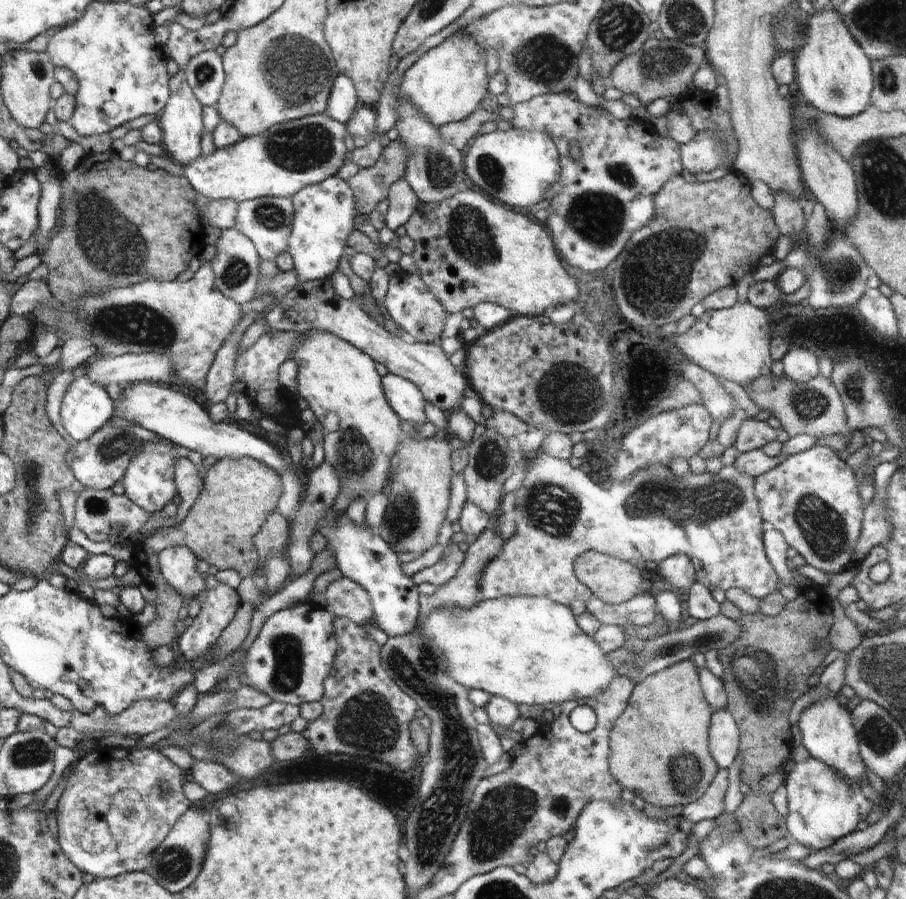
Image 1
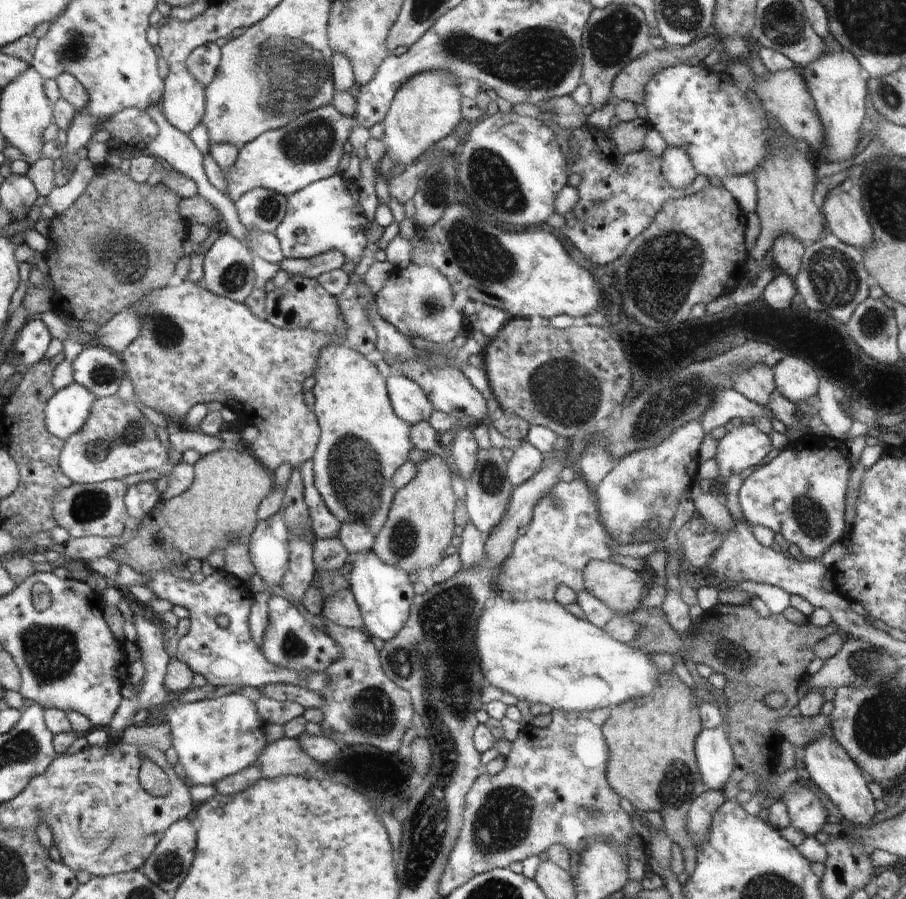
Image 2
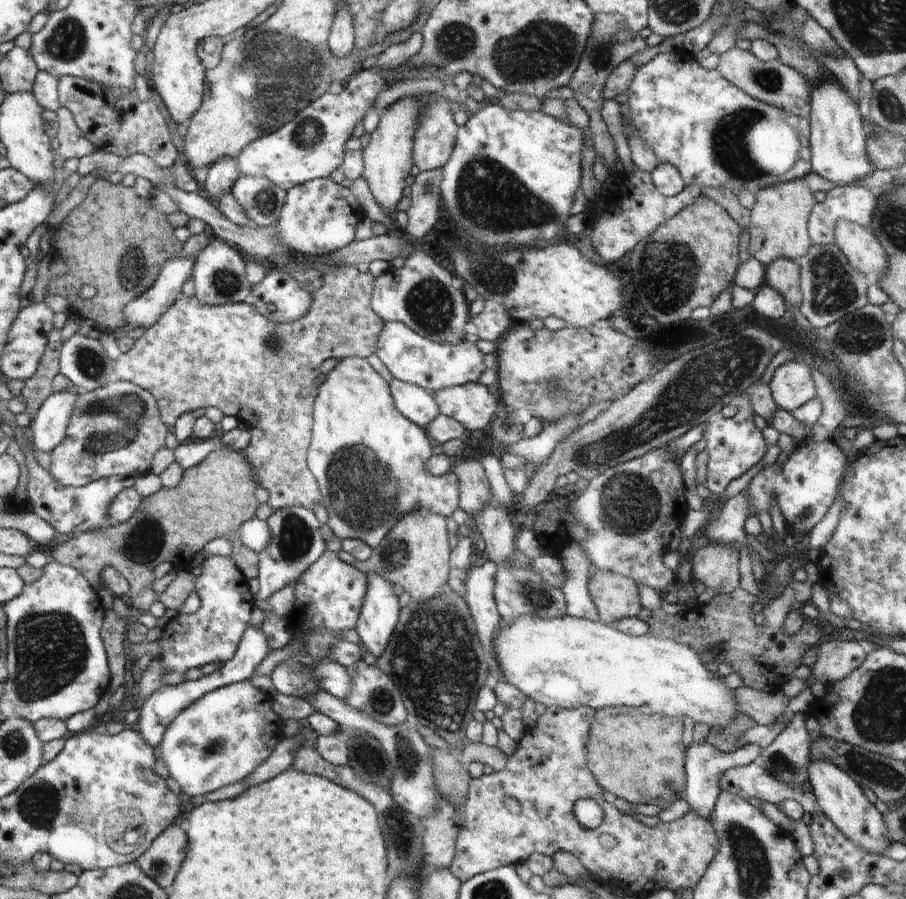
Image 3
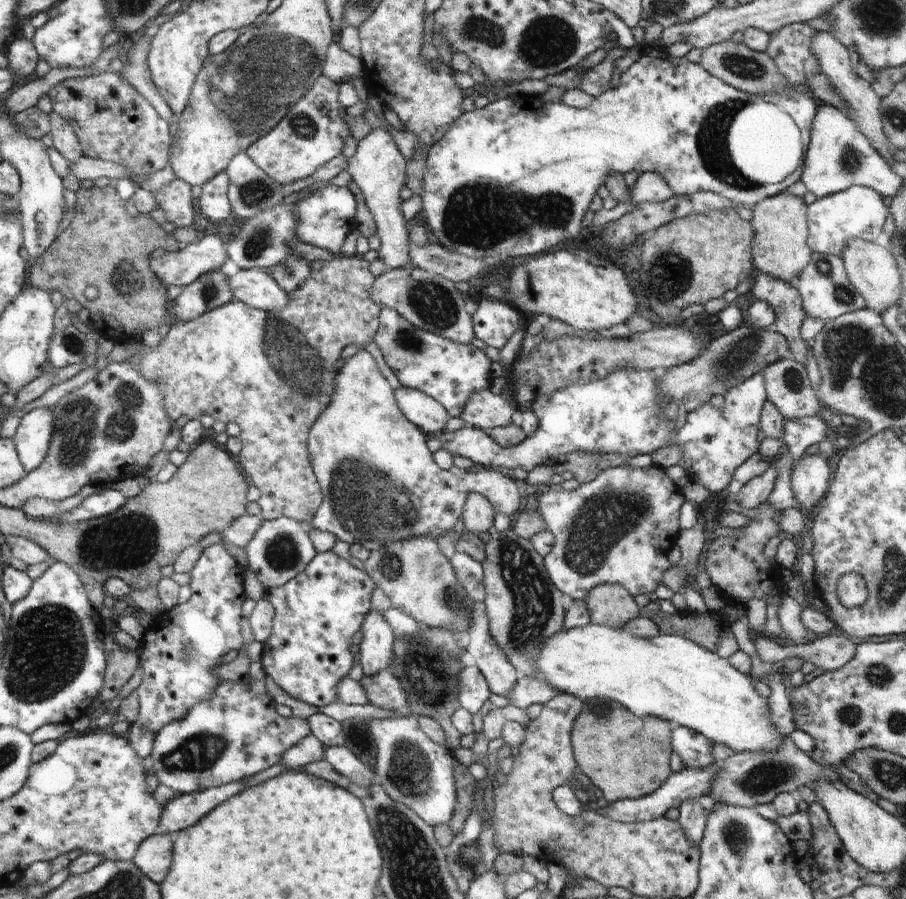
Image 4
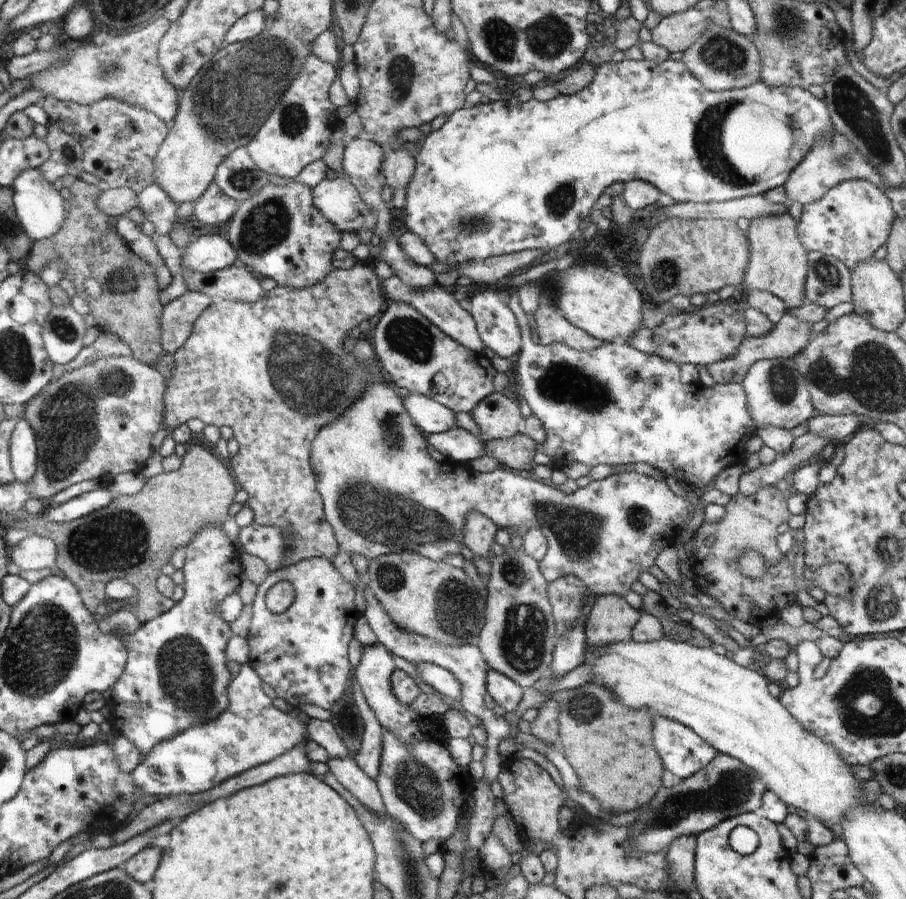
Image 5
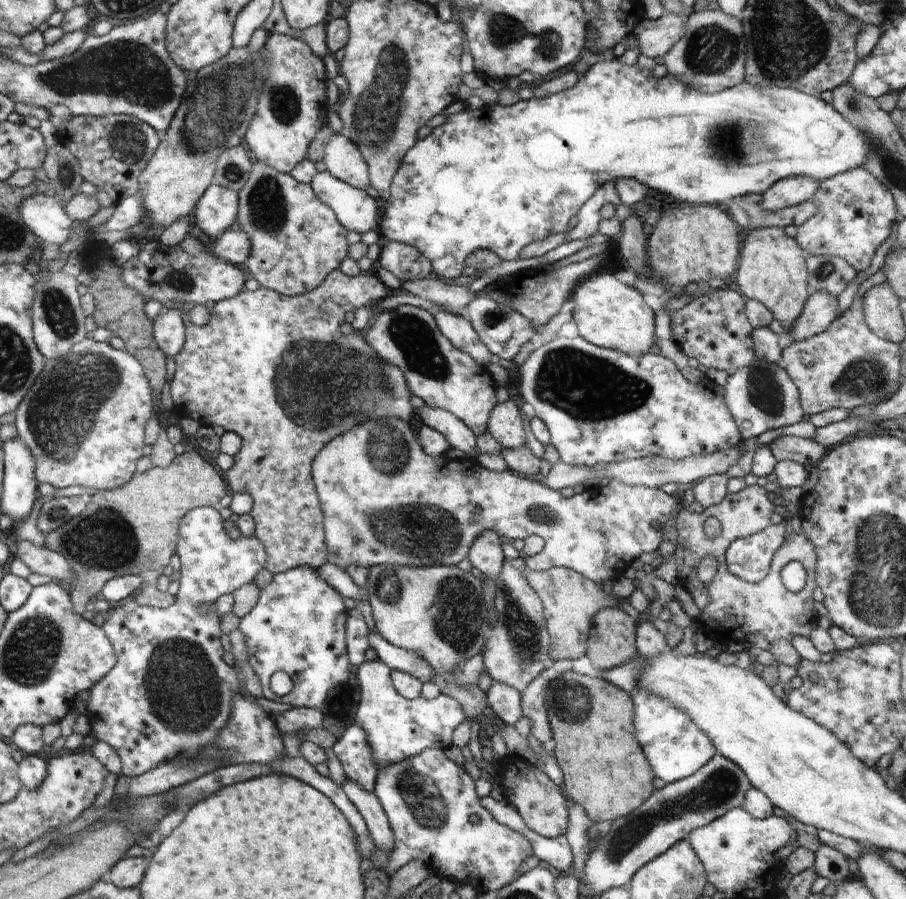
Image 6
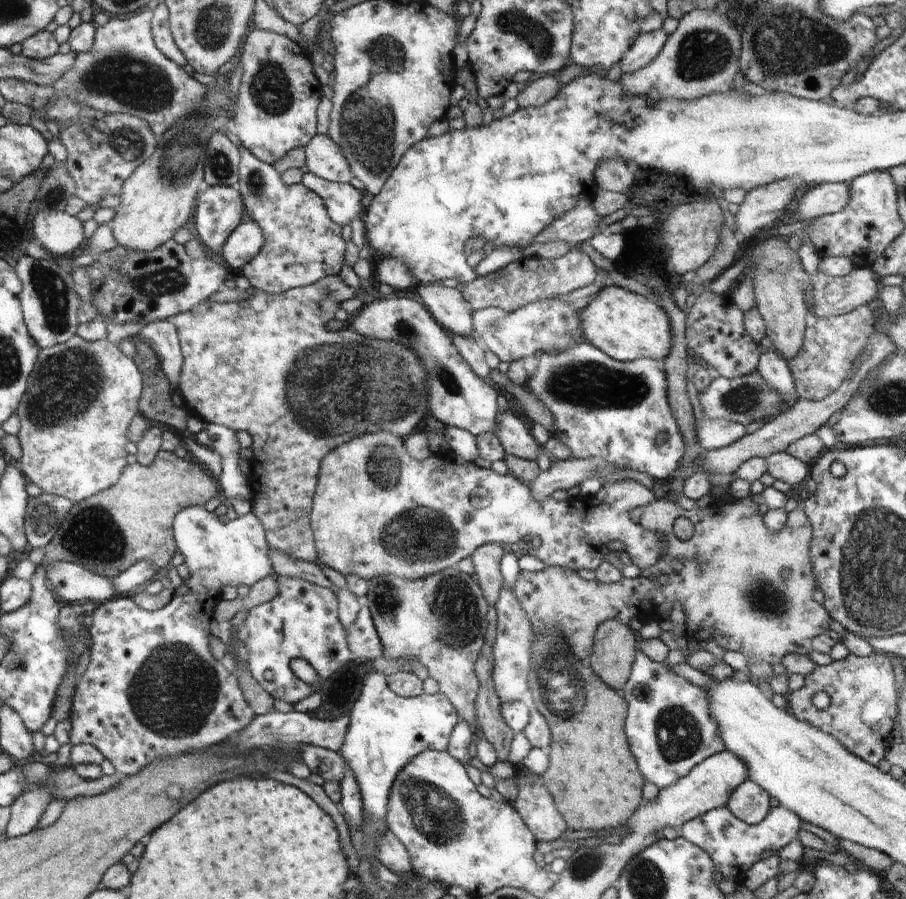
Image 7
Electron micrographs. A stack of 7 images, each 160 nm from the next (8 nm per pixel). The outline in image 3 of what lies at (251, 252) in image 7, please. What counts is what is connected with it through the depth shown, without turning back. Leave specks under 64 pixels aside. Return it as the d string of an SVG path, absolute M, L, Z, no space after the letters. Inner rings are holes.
M194 257L169 258L161 266L155 284L125 308L126 327L147 330L156 324L169 306L180 297L182 284L191 276L193 264Z

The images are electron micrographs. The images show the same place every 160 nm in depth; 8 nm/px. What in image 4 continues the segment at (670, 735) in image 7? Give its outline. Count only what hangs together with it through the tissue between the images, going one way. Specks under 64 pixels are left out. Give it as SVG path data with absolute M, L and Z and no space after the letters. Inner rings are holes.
M677 726L672 731L671 747L677 752L688 769L701 769L715 761L712 758L711 744L702 733L691 728Z

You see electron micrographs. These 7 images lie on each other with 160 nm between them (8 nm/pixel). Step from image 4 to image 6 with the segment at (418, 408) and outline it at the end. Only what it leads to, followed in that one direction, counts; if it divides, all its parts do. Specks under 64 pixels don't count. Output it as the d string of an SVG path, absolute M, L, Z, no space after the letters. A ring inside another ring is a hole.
M428 405L418 409L417 413L424 425L447 437L452 448L459 448L466 458L476 459L477 437L463 420L446 409Z

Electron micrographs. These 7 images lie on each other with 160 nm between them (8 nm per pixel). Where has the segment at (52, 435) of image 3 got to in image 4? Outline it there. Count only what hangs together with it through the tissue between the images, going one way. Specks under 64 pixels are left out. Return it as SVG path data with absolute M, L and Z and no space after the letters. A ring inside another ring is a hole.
M40 407L26 413L20 420L16 435L12 438L19 459L28 473L34 470L47 455L55 423L51 408Z

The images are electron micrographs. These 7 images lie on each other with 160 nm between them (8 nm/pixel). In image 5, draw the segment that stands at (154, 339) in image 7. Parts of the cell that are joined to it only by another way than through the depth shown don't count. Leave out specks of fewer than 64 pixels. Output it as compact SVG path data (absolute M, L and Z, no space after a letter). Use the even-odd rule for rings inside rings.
M188 290L163 306L162 345L168 354L174 355L184 346L196 319L212 302L207 294Z

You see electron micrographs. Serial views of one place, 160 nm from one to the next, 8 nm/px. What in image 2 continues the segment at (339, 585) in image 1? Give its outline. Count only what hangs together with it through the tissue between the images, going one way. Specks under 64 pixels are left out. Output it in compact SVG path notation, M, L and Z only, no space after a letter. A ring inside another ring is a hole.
M350 589L342 595L330 596L325 600L321 616L339 626L364 631L362 616Z

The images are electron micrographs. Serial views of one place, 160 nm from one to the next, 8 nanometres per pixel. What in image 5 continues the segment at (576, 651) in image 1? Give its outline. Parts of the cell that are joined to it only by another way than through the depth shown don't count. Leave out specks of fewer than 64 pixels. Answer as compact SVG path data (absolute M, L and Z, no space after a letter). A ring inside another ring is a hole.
M662 637L660 640L654 642L636 642L633 639L624 642L612 643L608 647L590 647L585 650L585 657L581 665L587 667L591 681L588 683L596 683L601 687L616 692L616 696L620 696L620 700L624 700L626 706L630 708L648 708L652 711L654 716L666 717L667 719L678 721L680 724L691 728L702 740L705 740L710 746L713 746L718 753L722 753L734 758L740 762L746 763L753 768L754 774L765 782L765 786L769 788L768 791L776 793L788 806L794 806L798 813L805 816L812 815L819 821L822 821L828 828L834 826L841 826L843 818L851 811L852 807L856 805L869 805L861 801L856 792L858 780L851 773L851 768L841 759L839 752L823 739L816 736L814 733L809 733L793 716L790 714L778 698L770 695L768 691L768 682L757 671L752 671L748 667L738 665L734 659L726 657L726 655L719 655L714 652L713 646L691 645L684 641L668 640Z

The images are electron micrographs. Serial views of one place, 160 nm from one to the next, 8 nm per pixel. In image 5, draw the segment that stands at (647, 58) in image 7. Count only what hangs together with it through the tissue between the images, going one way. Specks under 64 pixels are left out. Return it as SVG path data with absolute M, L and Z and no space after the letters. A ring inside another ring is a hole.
M690 8L681 13L662 16L660 23L651 30L652 42L664 46L670 53L685 51L705 30L713 24L713 20L704 11Z

